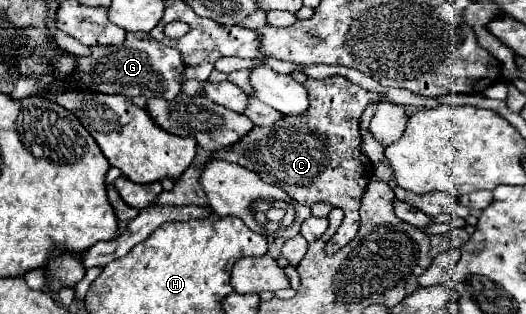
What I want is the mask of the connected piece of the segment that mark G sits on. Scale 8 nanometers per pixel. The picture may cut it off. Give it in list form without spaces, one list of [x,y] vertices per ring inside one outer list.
[[[145,32],[127,34],[125,42],[119,46],[93,46],[87,58],[77,58],[77,84],[81,88],[91,88],[105,94],[123,94],[125,98],[145,96],[145,98],[165,98],[173,100],[181,94],[183,86],[181,54],[177,48],[169,48],[153,40]]]

